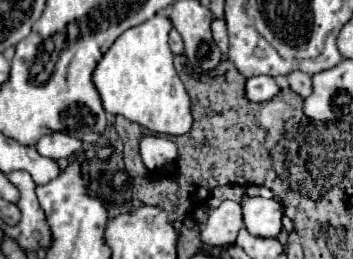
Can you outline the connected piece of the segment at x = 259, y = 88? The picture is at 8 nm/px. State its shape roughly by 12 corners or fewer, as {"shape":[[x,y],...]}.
{"shape":[[271,76],[247,80],[245,96],[267,102],[279,92]]}

